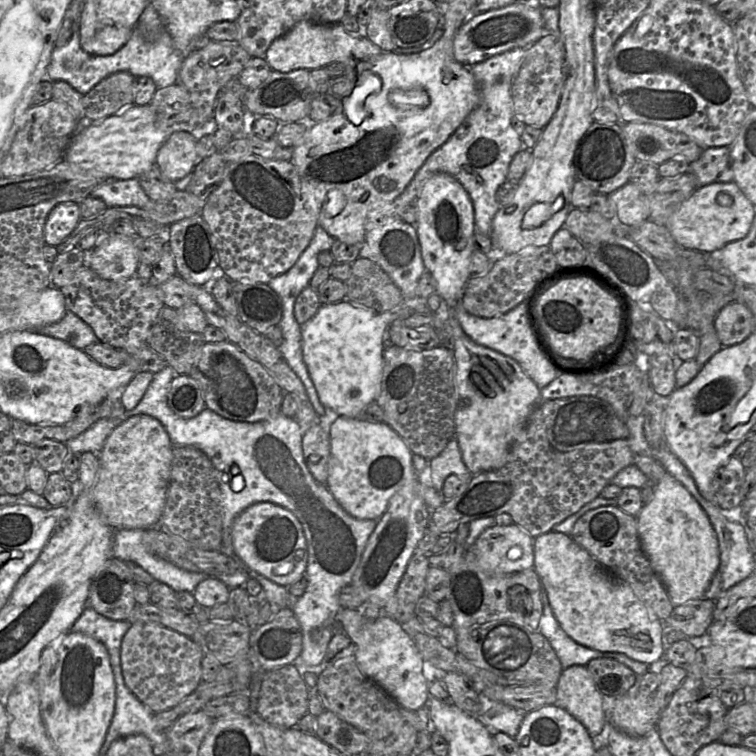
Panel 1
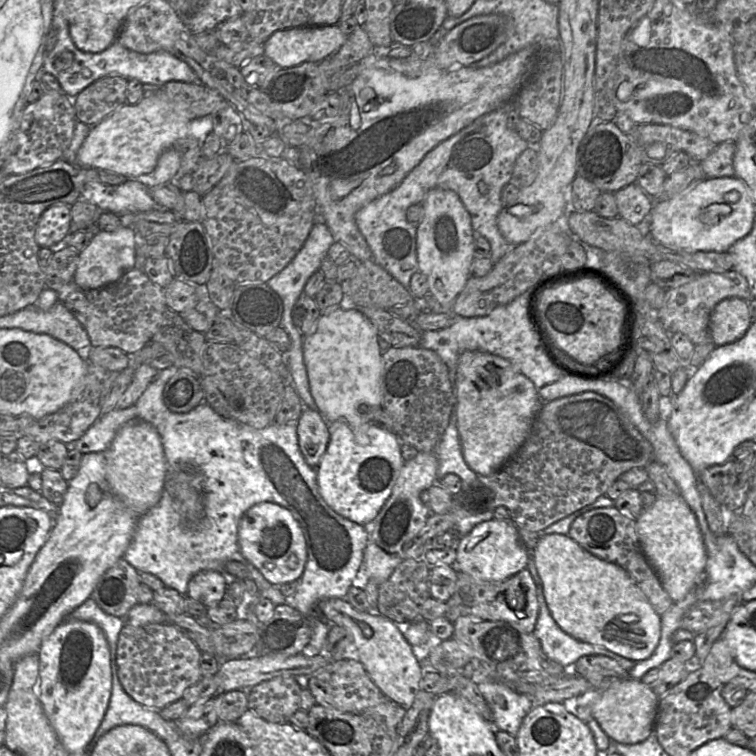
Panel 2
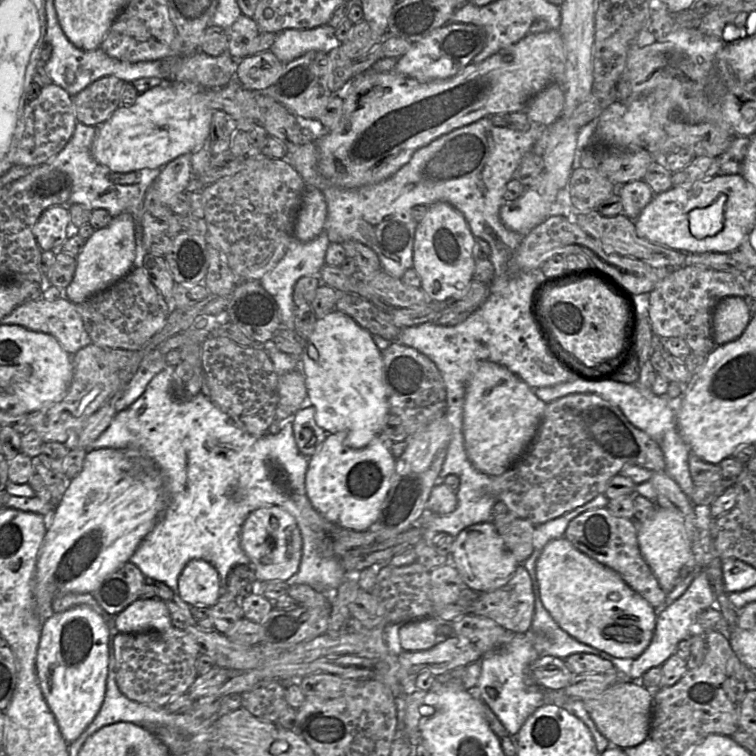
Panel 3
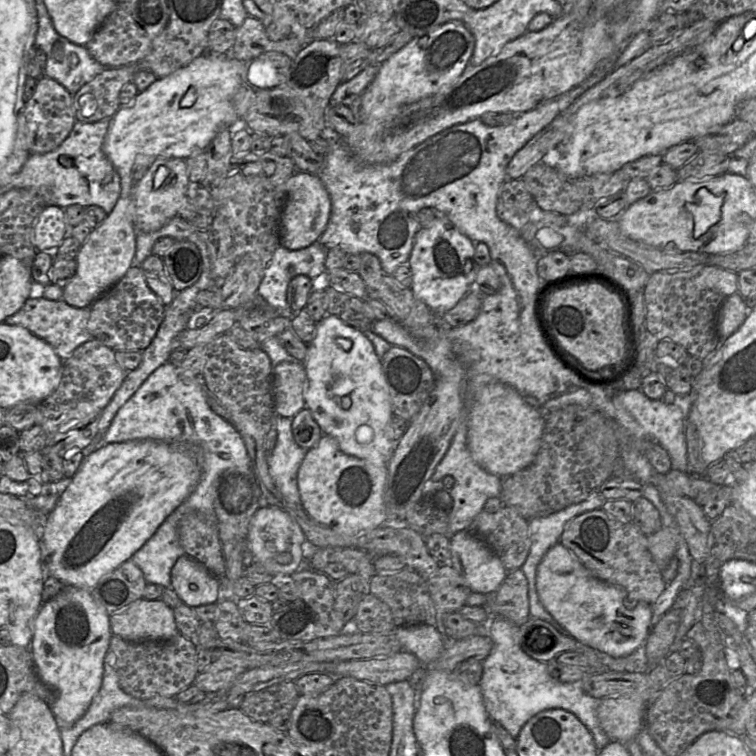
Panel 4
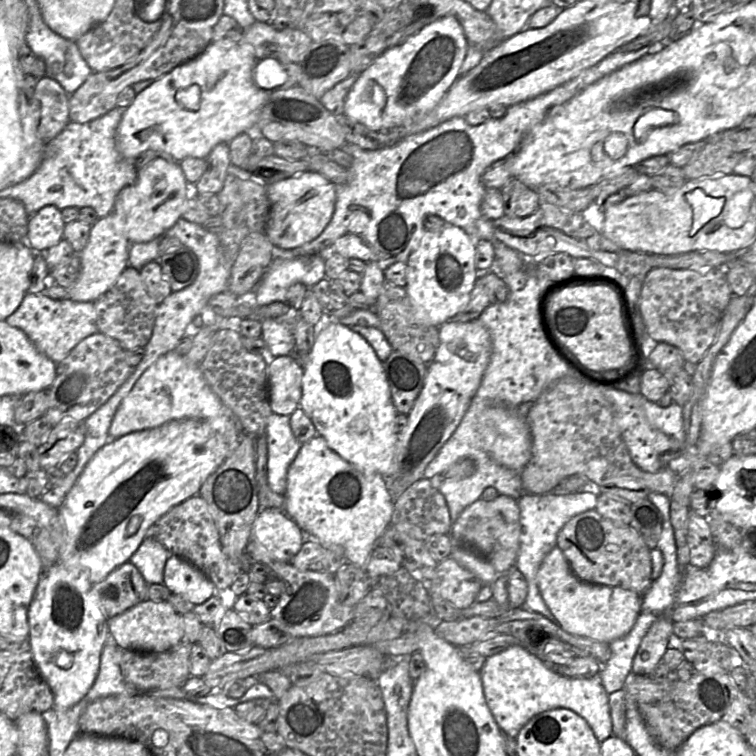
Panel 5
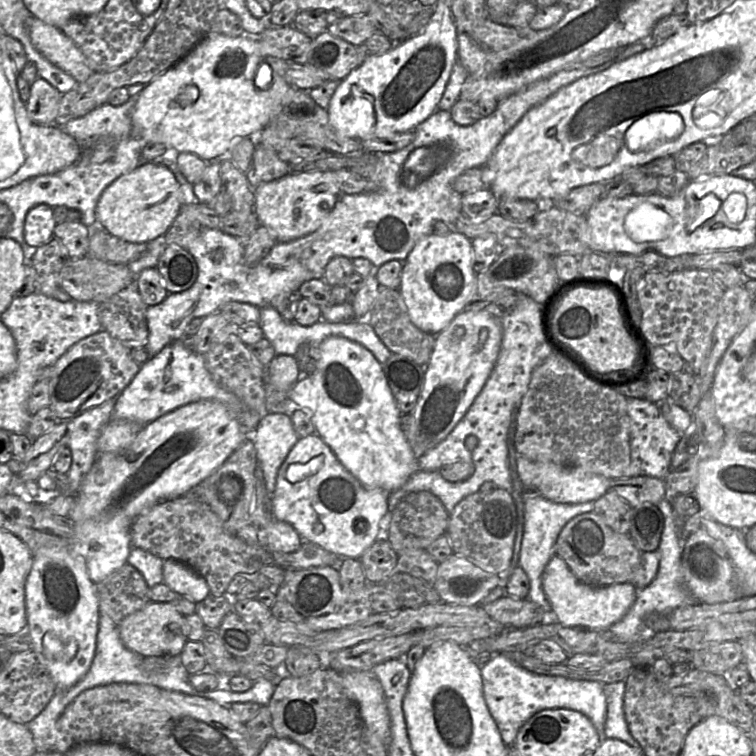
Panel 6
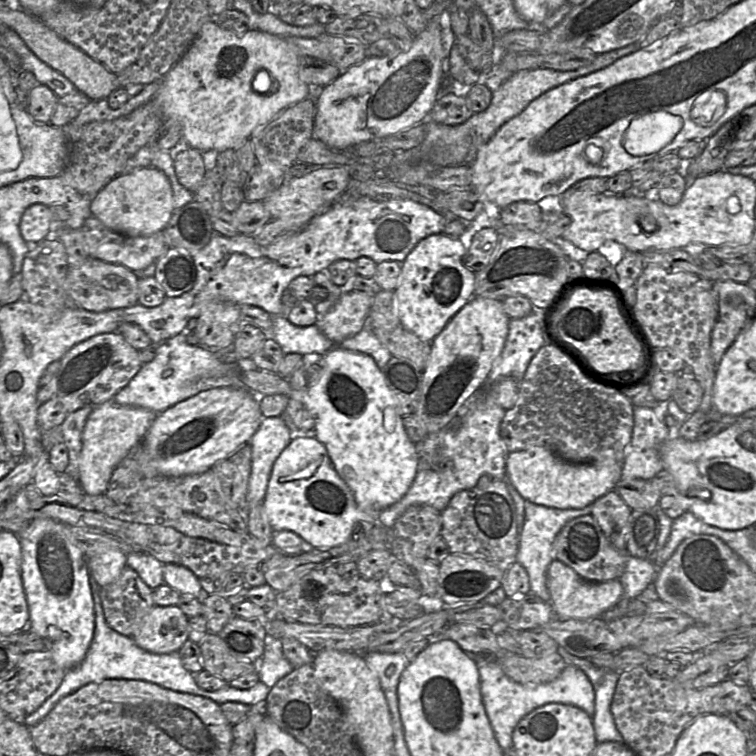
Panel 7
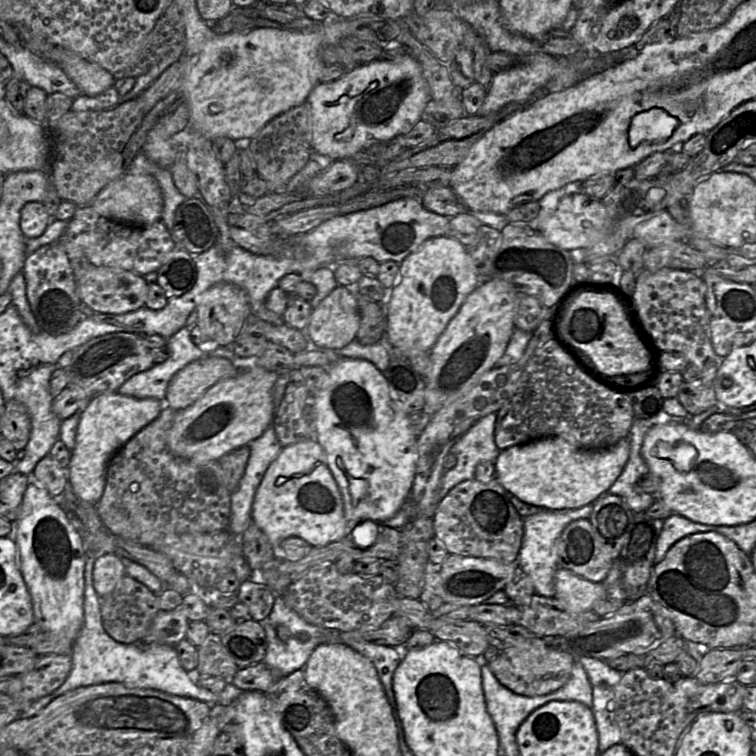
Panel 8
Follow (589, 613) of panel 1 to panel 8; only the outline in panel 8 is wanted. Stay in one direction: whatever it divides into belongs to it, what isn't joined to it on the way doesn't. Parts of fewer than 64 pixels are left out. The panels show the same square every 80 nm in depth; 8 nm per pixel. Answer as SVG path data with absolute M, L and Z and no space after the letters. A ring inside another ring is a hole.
M558 567L555 573L555 588L557 598L571 614L582 614L592 611L593 606L600 600L608 600L608 593L603 582L591 582L579 577L570 570Z

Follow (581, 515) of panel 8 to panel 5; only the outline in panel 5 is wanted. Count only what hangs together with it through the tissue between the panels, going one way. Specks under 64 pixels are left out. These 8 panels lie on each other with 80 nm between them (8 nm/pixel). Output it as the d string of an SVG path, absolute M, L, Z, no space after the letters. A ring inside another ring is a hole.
M579 492L567 495L529 494L524 493L518 500L520 508L520 550L515 567L525 576L528 584L528 595L525 606L528 610L542 614L550 621L558 624L545 604L537 584L537 573L545 556L557 546L559 532L574 516L589 510L595 510L598 496L592 492Z

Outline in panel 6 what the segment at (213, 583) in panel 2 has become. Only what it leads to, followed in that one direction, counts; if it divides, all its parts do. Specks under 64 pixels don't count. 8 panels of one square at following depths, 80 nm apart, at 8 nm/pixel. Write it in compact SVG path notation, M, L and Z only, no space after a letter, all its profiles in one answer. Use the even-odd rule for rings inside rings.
M164 560L163 583L194 603L199 603L210 595L206 580L190 566L176 560Z

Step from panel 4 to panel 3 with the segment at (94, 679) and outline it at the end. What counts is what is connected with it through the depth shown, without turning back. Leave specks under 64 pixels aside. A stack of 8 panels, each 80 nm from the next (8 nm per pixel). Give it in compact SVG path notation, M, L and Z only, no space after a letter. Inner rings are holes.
M90 606L51 613L42 622L36 673L44 699L67 743L75 741L99 712L106 691L110 626Z

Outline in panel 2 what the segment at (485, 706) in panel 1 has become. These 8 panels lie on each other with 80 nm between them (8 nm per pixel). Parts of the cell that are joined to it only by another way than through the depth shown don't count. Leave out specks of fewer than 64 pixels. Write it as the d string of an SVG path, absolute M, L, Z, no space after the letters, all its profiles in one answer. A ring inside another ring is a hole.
M494 681L481 682L478 689L493 713L494 728L516 736L522 721L535 706L532 696Z

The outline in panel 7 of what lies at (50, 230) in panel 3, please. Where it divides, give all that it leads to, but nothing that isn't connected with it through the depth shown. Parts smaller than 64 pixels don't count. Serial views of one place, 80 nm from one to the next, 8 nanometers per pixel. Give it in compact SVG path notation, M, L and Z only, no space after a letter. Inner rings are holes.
M35 203L24 211L20 221L20 232L25 241L41 242L50 232L52 213L49 206Z

